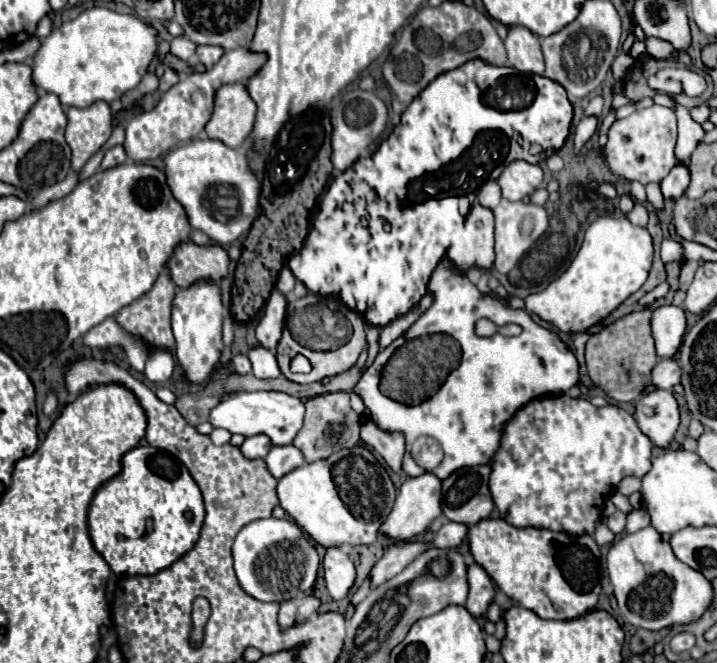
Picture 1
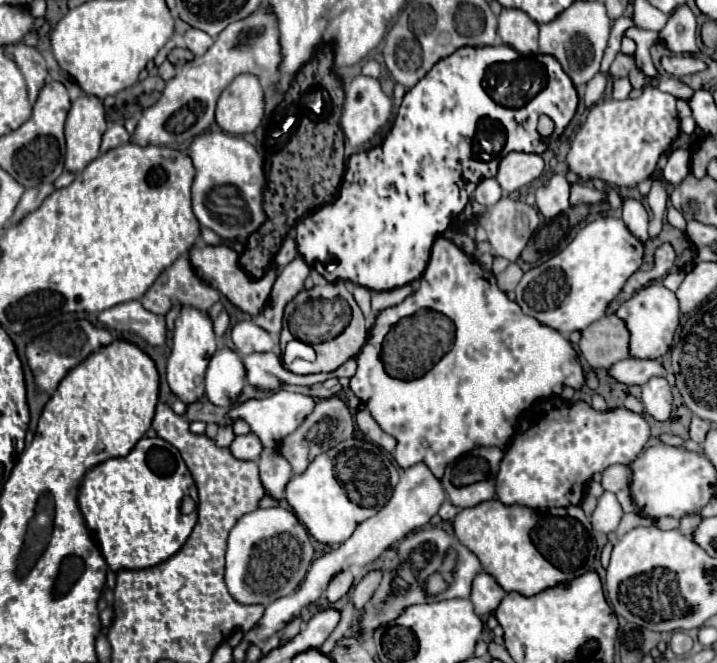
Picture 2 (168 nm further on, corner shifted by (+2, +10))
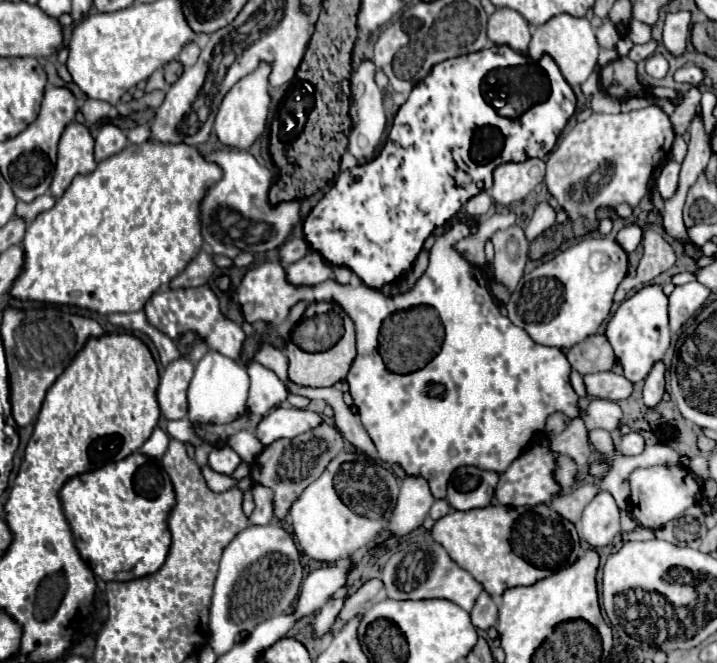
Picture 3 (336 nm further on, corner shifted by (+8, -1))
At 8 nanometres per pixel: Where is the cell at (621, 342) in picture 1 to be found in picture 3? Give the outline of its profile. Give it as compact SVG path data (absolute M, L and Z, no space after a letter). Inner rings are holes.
M590 335L582 343L568 349L566 357L572 369L576 369L580 375L610 371L616 363L614 351L604 335Z

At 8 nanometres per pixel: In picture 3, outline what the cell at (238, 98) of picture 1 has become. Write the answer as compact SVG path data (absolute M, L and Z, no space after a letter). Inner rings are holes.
M260 63L260 67L256 67L256 71L252 71L244 79L240 79L226 93L226 97L218 109L218 115L216 115L216 123L214 123L214 131L224 145L236 147L236 149L250 149L254 145L254 141L262 135L266 117L268 117L268 107L272 101L270 87L268 87L270 71L272 69L268 67L268 63Z

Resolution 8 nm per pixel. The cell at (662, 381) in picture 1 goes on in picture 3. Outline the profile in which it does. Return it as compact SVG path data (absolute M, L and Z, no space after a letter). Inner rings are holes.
M612 371L584 375L586 393L596 399L610 399L620 401L632 395L632 383L624 375L616 375Z

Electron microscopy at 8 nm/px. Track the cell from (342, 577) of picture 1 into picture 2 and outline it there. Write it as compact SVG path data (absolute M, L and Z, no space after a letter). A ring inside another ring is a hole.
M350 570L338 572L338 574L330 580L330 584L328 584L328 588L326 588L326 598L328 598L328 602L336 602L336 600L340 600L342 596L346 596L348 590L350 590L350 586L352 586L352 574L350 574Z

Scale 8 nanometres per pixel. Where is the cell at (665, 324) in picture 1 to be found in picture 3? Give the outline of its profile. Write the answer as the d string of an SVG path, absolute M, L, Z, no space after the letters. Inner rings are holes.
M646 285L620 303L606 325L606 339L614 349L616 361L624 367L624 377L632 383L642 381L650 373L652 365L664 357L670 345L668 297L664 295L662 285Z

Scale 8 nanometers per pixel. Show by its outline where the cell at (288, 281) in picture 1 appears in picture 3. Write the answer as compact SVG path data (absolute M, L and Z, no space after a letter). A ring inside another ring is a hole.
M290 237L282 247L280 247L280 259L284 263L294 263L302 259L310 251L308 243L304 243L304 237Z

